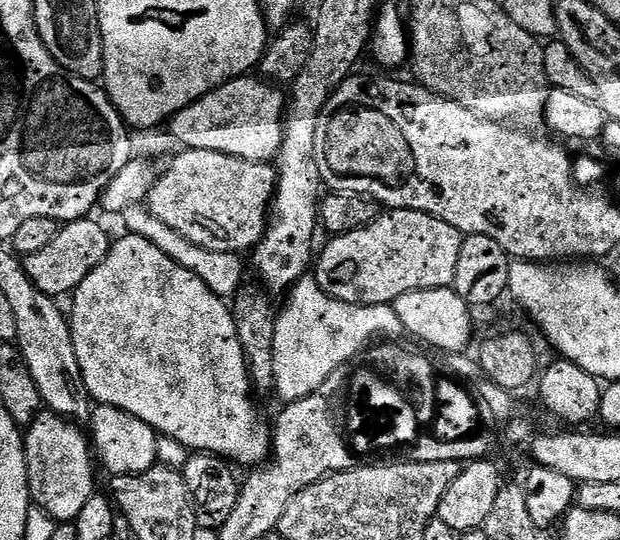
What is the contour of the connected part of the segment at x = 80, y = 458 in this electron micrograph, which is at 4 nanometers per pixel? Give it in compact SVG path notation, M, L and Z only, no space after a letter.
M42 410L35 415L23 437L31 501L64 524L75 521L96 492L94 452L87 435L77 428L57 413Z

